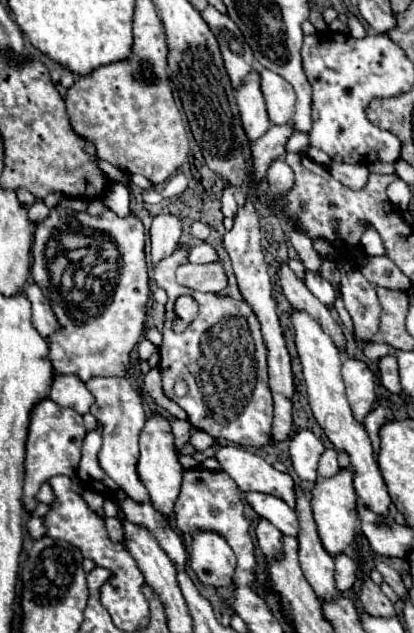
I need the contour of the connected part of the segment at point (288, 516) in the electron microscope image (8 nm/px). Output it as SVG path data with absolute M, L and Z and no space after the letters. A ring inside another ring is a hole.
M246 492L244 498L258 516L268 518L282 534L298 536L298 532L300 532L298 518L296 518L294 510L290 510L286 506L286 502L270 496L270 494L262 494L262 492Z

